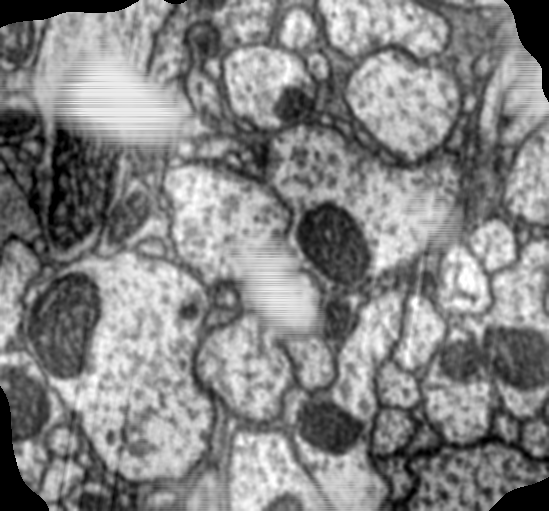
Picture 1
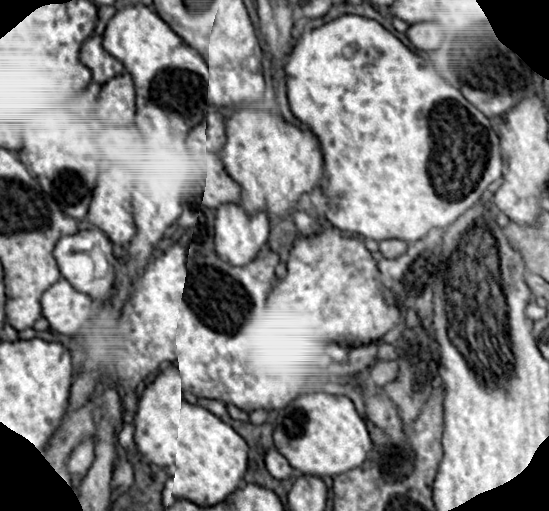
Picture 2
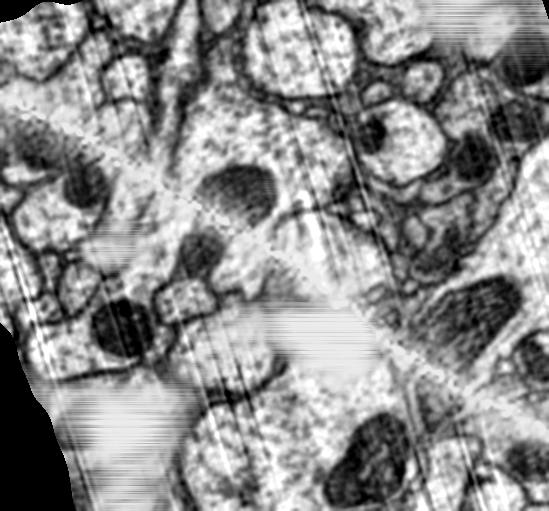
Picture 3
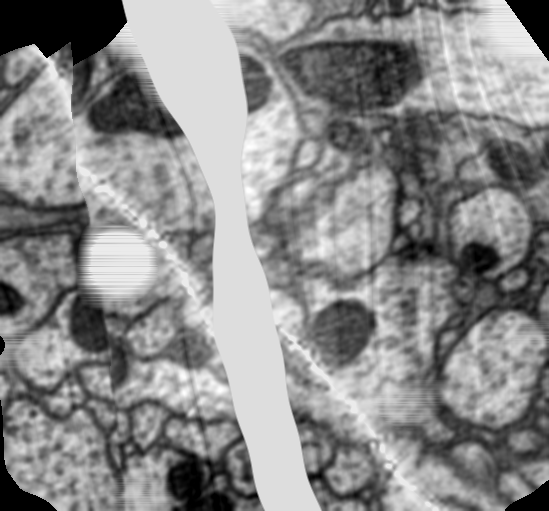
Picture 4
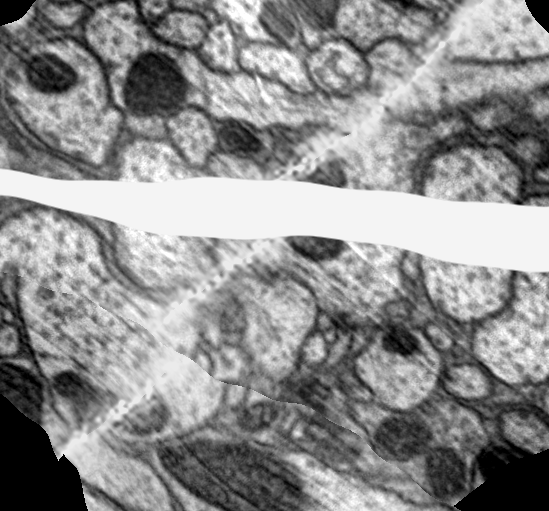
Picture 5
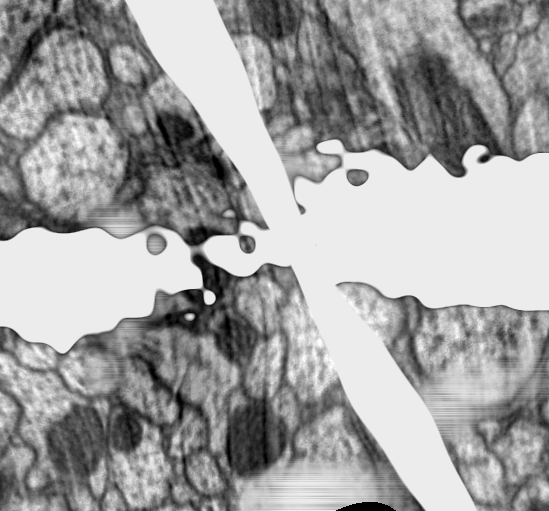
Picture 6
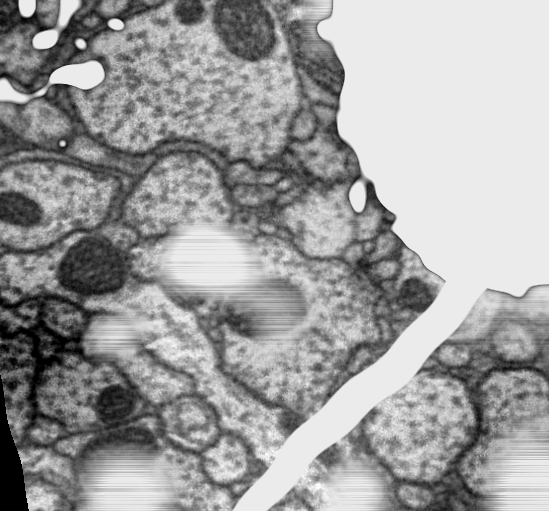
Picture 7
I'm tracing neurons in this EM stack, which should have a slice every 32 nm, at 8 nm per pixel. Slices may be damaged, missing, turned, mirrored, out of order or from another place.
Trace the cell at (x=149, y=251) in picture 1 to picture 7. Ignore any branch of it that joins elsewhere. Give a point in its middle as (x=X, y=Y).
(x=302, y=127)

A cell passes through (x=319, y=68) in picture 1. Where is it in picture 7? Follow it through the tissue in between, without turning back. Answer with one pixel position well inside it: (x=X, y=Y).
(x=459, y=354)

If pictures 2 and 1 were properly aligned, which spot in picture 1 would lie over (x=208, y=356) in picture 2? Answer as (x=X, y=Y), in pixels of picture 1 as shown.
(x=357, y=189)

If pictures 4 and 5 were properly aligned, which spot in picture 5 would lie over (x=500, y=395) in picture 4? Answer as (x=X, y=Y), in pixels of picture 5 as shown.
(x=487, y=180)

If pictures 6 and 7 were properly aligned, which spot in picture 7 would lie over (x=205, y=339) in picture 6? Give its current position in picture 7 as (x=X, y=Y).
(x=189, y=319)

